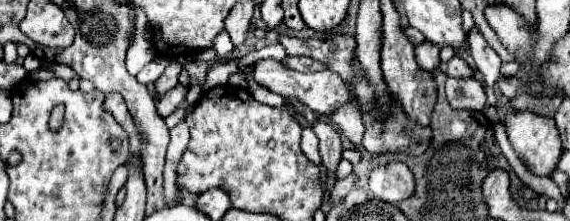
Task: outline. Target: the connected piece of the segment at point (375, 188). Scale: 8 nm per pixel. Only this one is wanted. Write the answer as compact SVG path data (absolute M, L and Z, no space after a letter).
M391 162L379 166L369 176L369 190L383 202L397 204L413 194L415 180L411 170L403 162Z

